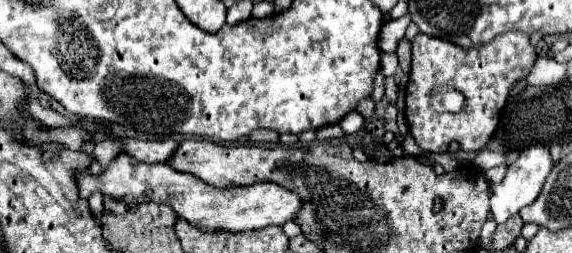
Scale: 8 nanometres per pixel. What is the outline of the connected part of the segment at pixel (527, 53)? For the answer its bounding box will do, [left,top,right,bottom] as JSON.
[405,31,537,153]

